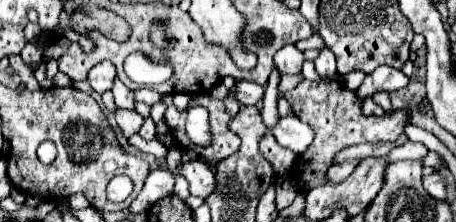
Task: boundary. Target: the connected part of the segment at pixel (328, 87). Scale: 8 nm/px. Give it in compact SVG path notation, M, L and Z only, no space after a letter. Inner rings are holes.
M302 80L294 90L286 92L284 98L292 106L292 112L298 118L302 118L302 122L310 124L314 130L314 142L306 148L306 154L300 154L300 160L302 160L300 178L302 180L296 186L298 186L298 192L302 192L302 194L306 194L308 188L312 190L314 186L328 182L326 172L334 164L334 156L340 150L362 144L362 142L396 142L408 122L404 110L384 113L382 118L364 116L361 109L362 101L356 98L356 92L342 88L342 84L322 84L318 80L314 80L314 82ZM306 168L308 168L308 172L306 172Z

